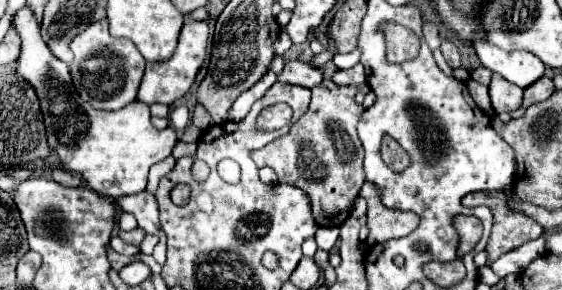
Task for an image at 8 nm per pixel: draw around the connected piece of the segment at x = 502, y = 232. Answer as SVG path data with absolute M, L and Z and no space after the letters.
M474 192L474 194L464 196L462 204L464 206L486 204L488 208L492 208L494 228L490 232L490 240L488 240L488 246L486 246L488 266L496 258L500 258L502 254L510 252L510 250L514 250L514 248L530 242L530 240L536 240L544 232L534 220L508 210L504 192L494 192L494 194Z

